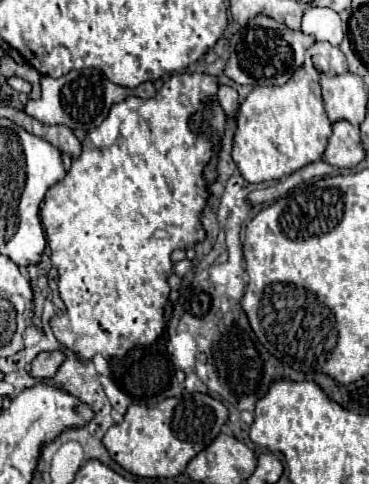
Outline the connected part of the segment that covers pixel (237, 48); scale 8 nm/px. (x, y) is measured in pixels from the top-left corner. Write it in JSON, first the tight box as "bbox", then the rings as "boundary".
{"bbox":[225,16,315,86],"boundary":[[[257,16],[253,20],[249,20],[249,24],[243,26],[237,34],[233,34],[233,38],[229,42],[231,56],[225,66],[225,74],[237,84],[281,86],[303,64],[305,50],[313,42],[315,42],[313,36],[289,30],[285,24],[279,24],[269,16]]]}

